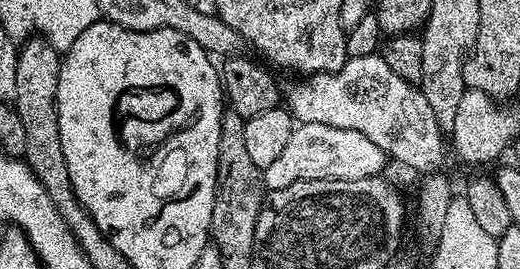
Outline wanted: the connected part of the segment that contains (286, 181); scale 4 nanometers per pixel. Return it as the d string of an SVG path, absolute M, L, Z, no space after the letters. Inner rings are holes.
M303 123L294 126L291 141L275 161L263 169L263 183L269 191L283 189L295 181L359 181L363 177L381 175L387 156L371 137L363 137L355 129L339 129L326 123Z

